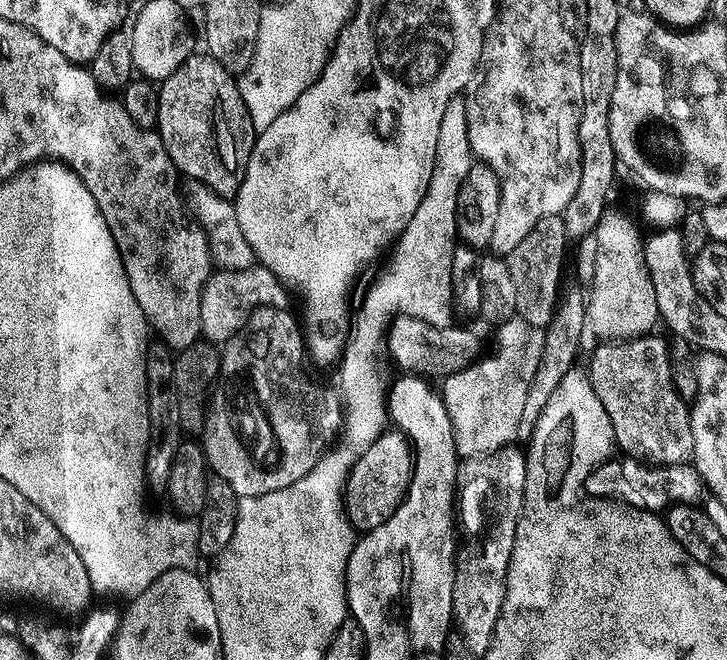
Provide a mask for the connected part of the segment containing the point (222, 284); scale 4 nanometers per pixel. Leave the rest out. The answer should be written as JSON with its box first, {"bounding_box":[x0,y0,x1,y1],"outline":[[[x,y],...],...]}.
{"bounding_box":[200,266,289,346],"outline":[[[253,266],[246,270],[213,271],[202,290],[200,334],[209,344],[223,346],[247,322],[255,308],[287,309],[289,289],[270,270]]]}

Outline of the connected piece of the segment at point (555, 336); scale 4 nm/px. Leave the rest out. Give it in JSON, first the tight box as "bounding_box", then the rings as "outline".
{"bounding_box":[516,291,585,442],"outline":[[[568,291],[563,293],[562,299],[556,305],[556,313],[544,332],[542,358],[538,362],[538,370],[534,370],[534,382],[530,382],[530,390],[526,390],[526,403],[516,431],[516,435],[521,441],[527,442],[532,439],[532,431],[538,422],[538,414],[542,414],[542,409],[546,407],[550,394],[554,394],[558,382],[562,382],[562,378],[566,378],[566,374],[573,371],[572,362],[575,360],[576,354],[582,350],[580,335],[582,334],[585,307],[583,299],[578,300],[576,293]]]}

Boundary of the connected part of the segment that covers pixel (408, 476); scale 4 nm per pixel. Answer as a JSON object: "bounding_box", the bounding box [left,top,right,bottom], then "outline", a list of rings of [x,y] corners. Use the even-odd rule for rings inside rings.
{"bounding_box":[344,430,414,533],"outline":[[[386,430],[354,462],[344,487],[344,514],[357,533],[382,526],[398,510],[412,481],[414,453],[411,443],[399,430]]]}

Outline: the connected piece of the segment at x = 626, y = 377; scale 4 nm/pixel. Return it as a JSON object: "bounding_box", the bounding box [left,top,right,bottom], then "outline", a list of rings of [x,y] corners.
{"bounding_box":[586,334,694,464],"outline":[[[657,334],[634,337],[591,349],[586,365],[598,402],[610,414],[615,447],[625,457],[645,464],[683,464],[691,457],[694,434],[690,430],[689,405],[674,390],[670,378],[668,340]]]}

